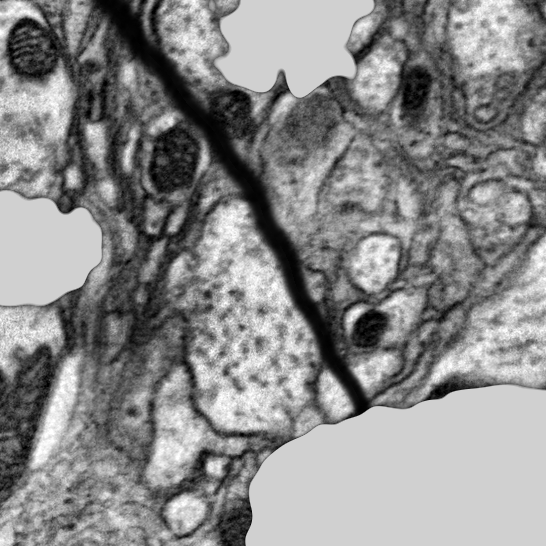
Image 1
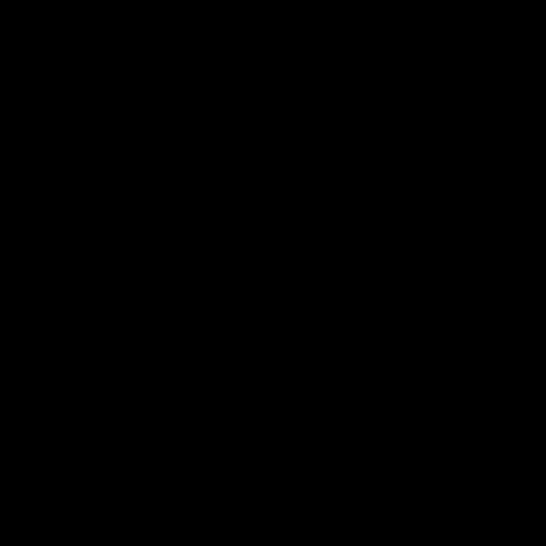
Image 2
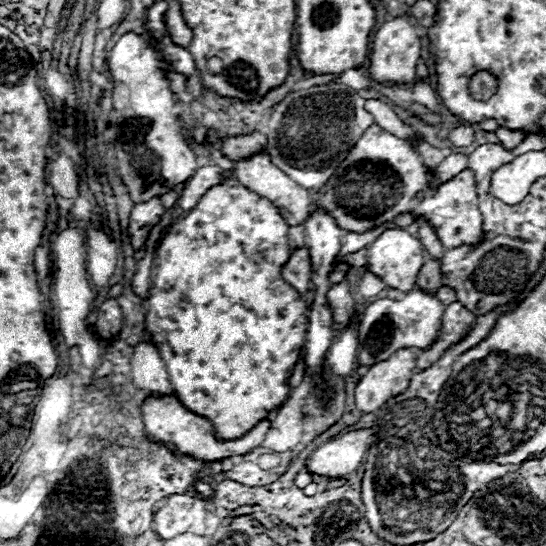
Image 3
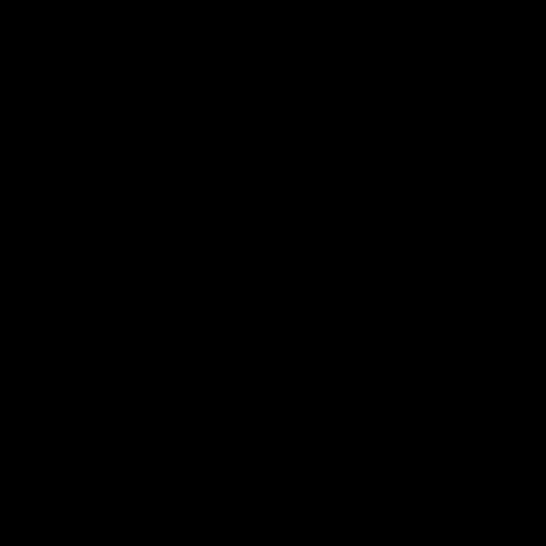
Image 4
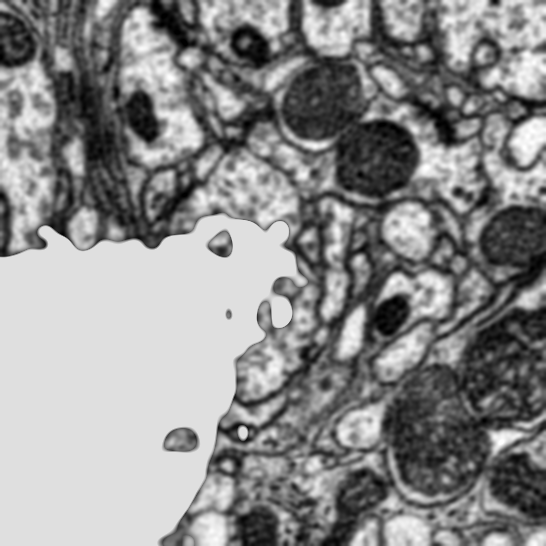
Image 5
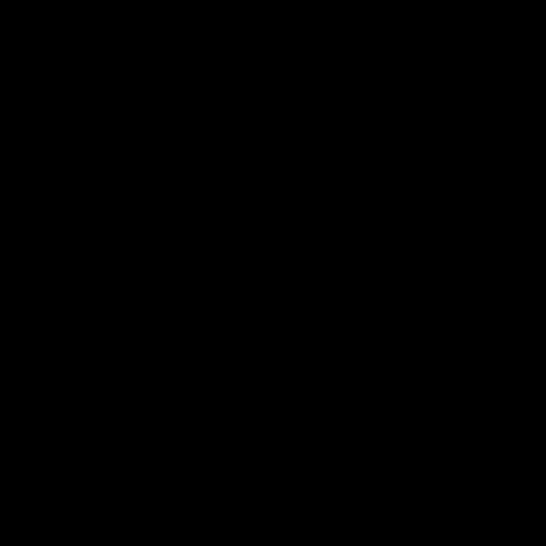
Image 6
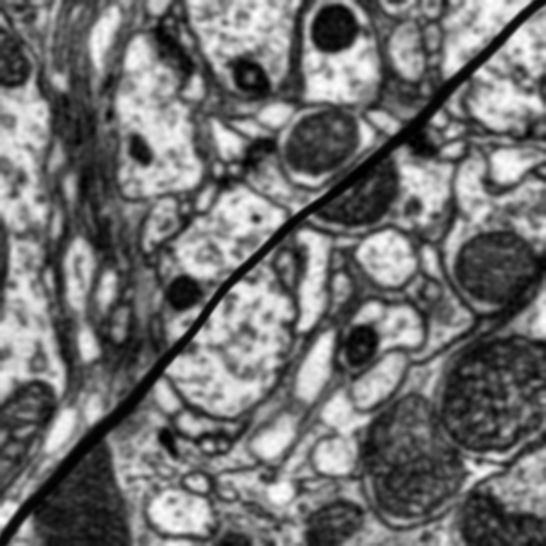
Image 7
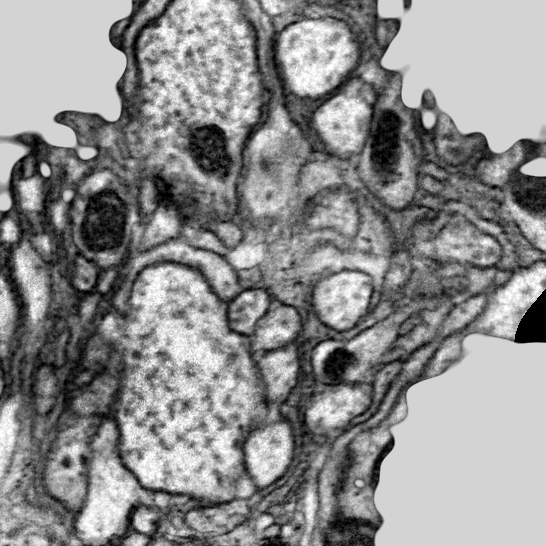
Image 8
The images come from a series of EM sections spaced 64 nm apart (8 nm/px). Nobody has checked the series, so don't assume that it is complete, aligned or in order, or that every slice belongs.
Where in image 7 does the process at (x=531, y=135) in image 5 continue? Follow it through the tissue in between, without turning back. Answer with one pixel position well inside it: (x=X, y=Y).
(x=508, y=165)

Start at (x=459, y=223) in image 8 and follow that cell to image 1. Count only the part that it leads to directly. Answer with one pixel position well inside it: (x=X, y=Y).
(x=511, y=217)

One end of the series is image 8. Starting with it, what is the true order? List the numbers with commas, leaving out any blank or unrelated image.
8, 1, 3, 5, 7

